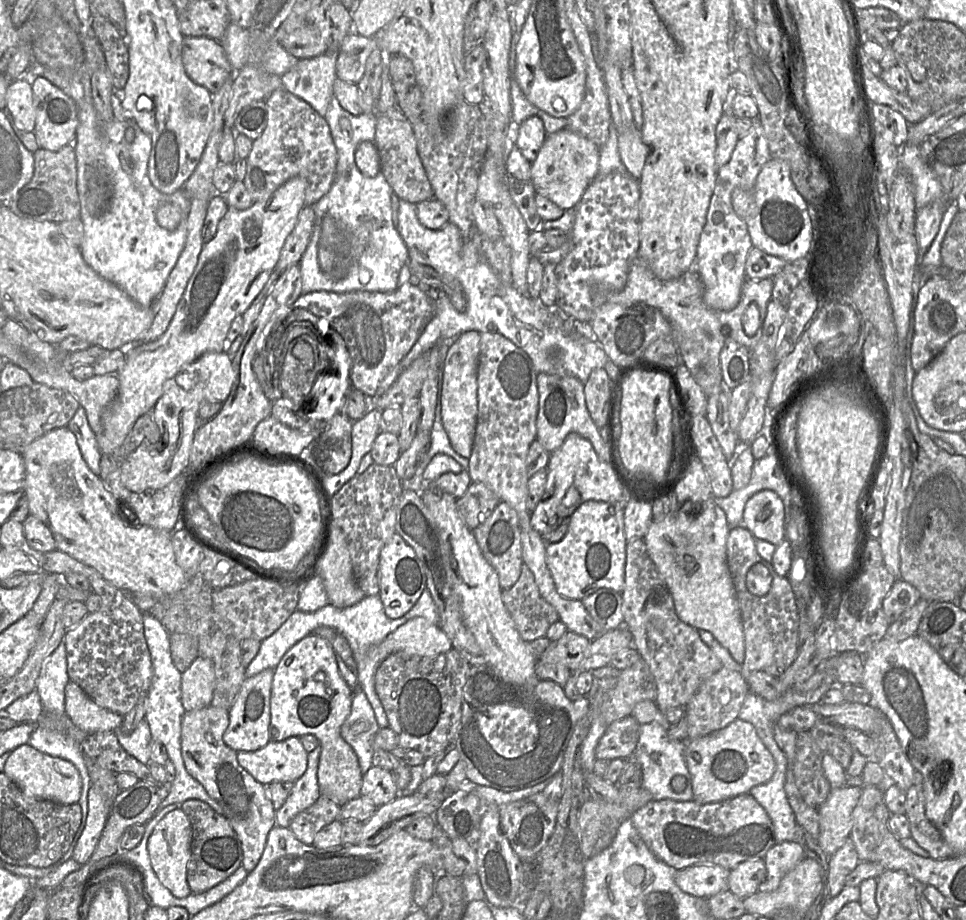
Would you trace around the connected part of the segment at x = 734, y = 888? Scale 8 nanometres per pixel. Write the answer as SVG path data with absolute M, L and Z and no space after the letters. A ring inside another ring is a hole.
M764 858L751 859L740 863L728 876L728 889L740 899L758 891L766 878Z

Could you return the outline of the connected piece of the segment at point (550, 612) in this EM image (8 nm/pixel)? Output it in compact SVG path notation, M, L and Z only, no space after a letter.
M526 564L516 583L501 593L520 637L526 642L543 638L548 628L559 620L556 609L541 595L534 575Z

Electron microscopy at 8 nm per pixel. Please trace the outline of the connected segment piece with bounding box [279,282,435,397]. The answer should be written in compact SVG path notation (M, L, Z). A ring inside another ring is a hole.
M406 282L399 285L392 292L353 291L335 293L314 291L301 294L288 307L287 316L281 321L279 329L281 332L288 332L289 329L293 328L293 325L301 325L299 322L306 322L312 327L316 324L317 330L326 339L332 336L327 327L336 330L342 336L350 357L350 378L352 386L363 392L366 397L373 397L377 394L381 381L408 354L434 315L435 301L428 296L426 288L429 287Z

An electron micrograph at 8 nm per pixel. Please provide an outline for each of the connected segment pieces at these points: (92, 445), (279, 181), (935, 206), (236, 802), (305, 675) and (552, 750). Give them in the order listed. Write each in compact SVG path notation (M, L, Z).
M79 406L67 427L75 434L82 456L90 470L100 475L101 451L96 436L89 425L87 414L83 406Z
M285 88L266 99L268 123L261 136L253 141L247 159L244 185L254 201L267 200L281 185L293 177L307 180L305 206L313 205L331 188L337 165L337 150L325 117L307 102Z
M932 202L916 211L915 236L920 251L920 258L926 253L934 241L946 207L946 204Z
M207 707L186 711L181 723L181 753L187 772L196 779L223 809L241 841L242 866L249 873L257 866L269 831L276 825L275 809L267 787L256 781L237 761L237 752L223 741L229 725L229 710Z
M309 634L294 644L274 668L270 695L269 732L272 741L314 735L321 746L317 779L320 793L340 807L360 796L362 773L352 747L342 738L341 726L350 714L351 689L341 676L329 641Z
M471 665L462 690L462 714L455 740L471 783L517 791L561 773L577 722L590 710L587 697L569 700L555 682L537 678L534 685L503 681L488 665Z

